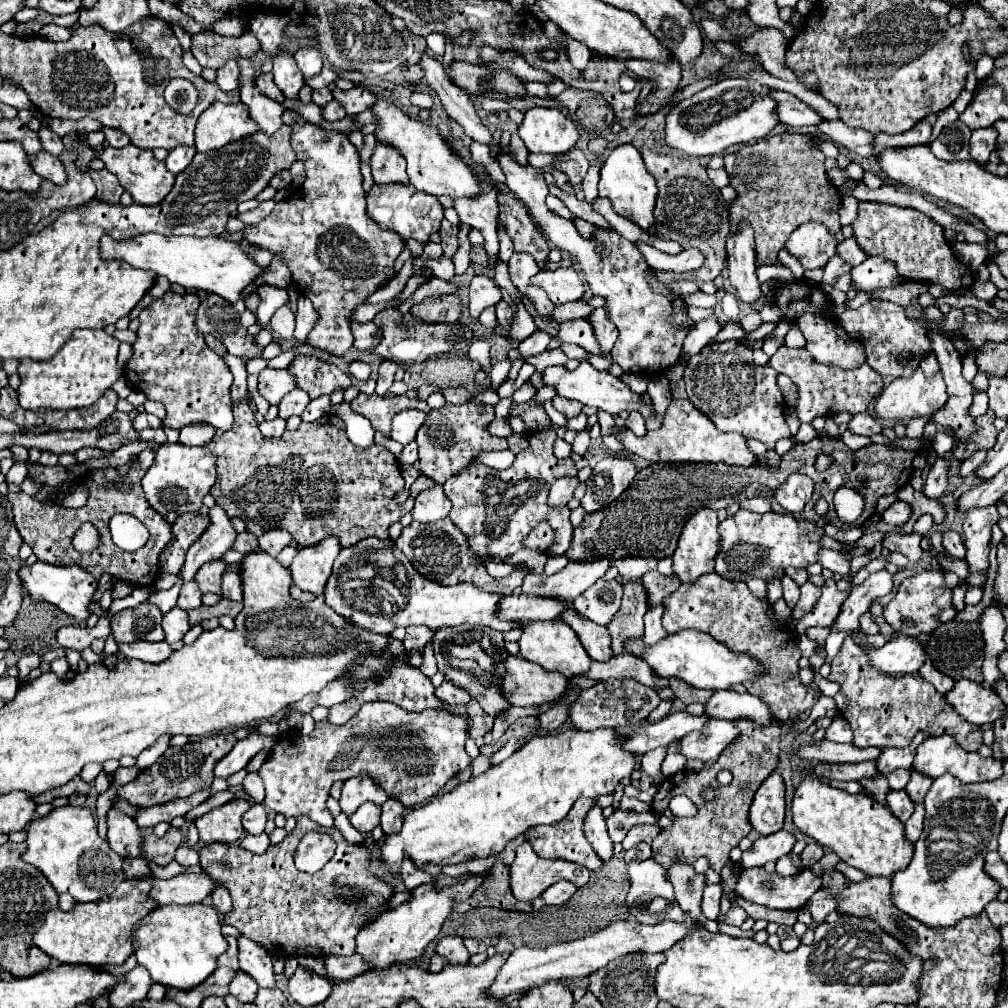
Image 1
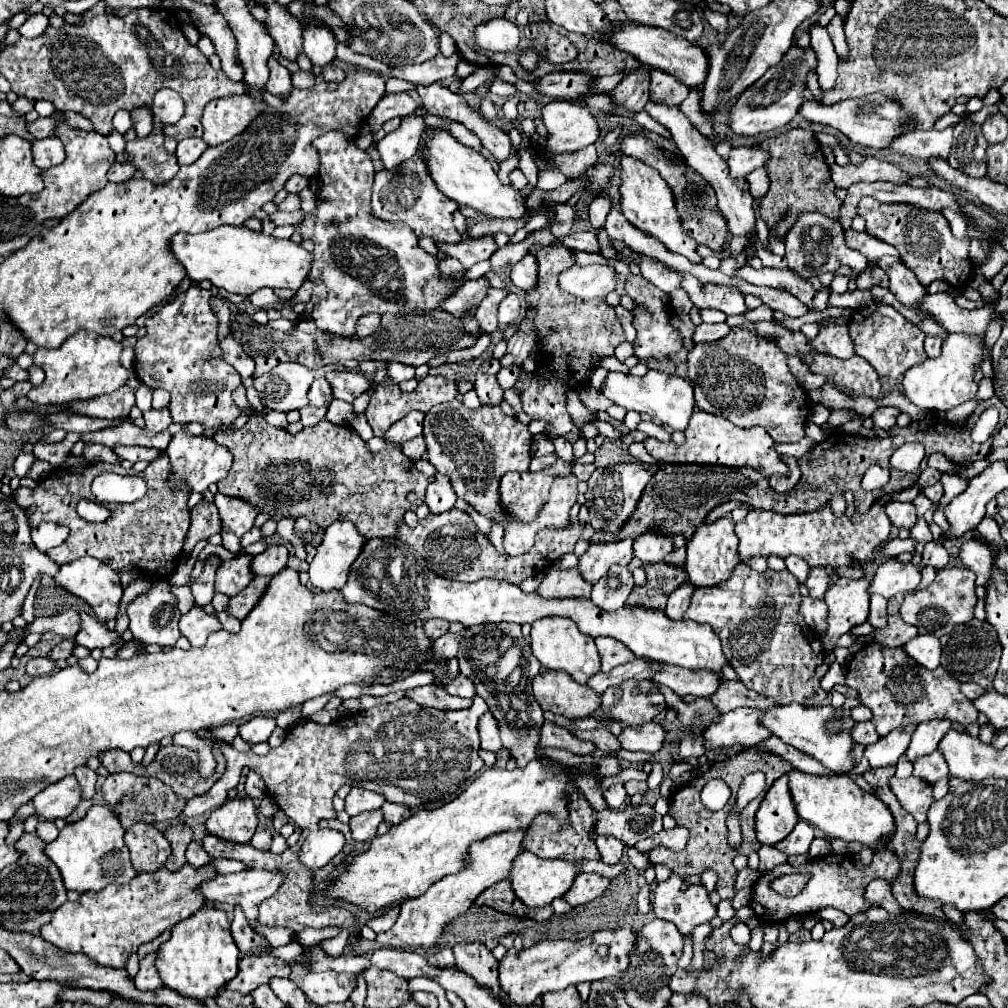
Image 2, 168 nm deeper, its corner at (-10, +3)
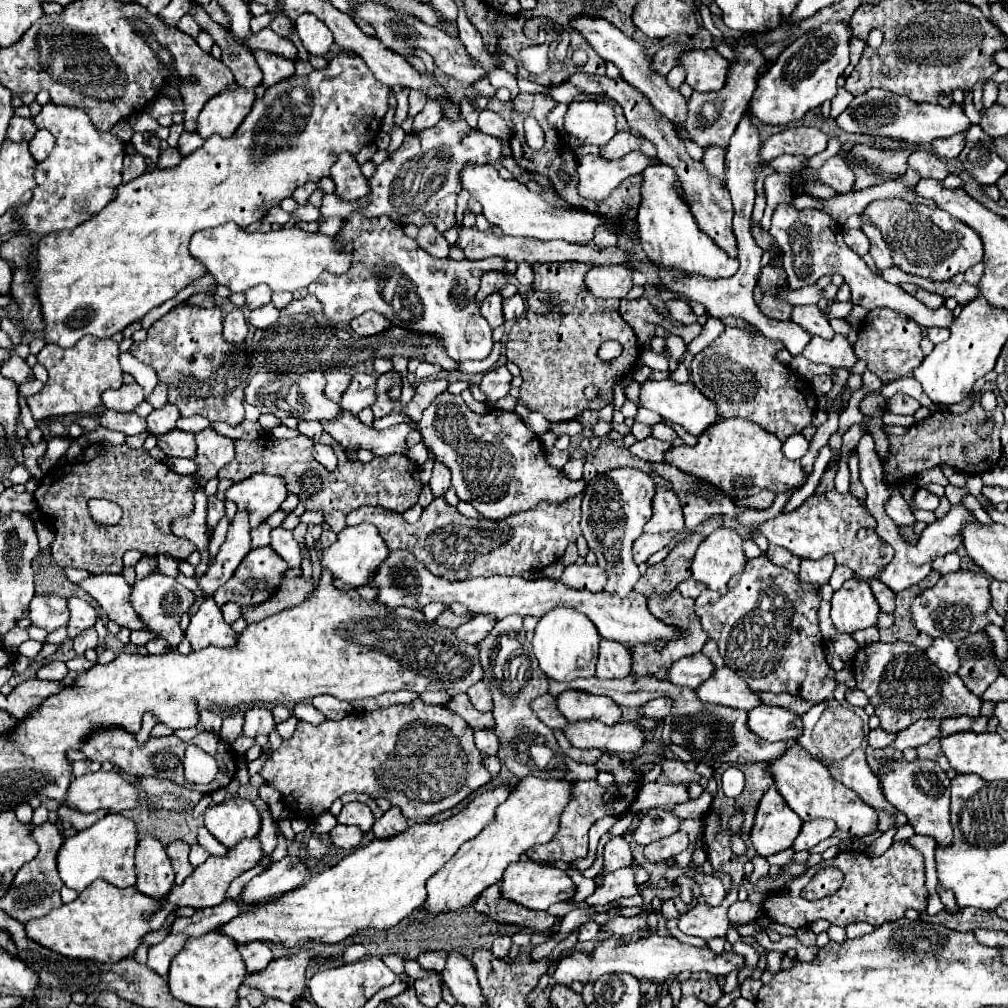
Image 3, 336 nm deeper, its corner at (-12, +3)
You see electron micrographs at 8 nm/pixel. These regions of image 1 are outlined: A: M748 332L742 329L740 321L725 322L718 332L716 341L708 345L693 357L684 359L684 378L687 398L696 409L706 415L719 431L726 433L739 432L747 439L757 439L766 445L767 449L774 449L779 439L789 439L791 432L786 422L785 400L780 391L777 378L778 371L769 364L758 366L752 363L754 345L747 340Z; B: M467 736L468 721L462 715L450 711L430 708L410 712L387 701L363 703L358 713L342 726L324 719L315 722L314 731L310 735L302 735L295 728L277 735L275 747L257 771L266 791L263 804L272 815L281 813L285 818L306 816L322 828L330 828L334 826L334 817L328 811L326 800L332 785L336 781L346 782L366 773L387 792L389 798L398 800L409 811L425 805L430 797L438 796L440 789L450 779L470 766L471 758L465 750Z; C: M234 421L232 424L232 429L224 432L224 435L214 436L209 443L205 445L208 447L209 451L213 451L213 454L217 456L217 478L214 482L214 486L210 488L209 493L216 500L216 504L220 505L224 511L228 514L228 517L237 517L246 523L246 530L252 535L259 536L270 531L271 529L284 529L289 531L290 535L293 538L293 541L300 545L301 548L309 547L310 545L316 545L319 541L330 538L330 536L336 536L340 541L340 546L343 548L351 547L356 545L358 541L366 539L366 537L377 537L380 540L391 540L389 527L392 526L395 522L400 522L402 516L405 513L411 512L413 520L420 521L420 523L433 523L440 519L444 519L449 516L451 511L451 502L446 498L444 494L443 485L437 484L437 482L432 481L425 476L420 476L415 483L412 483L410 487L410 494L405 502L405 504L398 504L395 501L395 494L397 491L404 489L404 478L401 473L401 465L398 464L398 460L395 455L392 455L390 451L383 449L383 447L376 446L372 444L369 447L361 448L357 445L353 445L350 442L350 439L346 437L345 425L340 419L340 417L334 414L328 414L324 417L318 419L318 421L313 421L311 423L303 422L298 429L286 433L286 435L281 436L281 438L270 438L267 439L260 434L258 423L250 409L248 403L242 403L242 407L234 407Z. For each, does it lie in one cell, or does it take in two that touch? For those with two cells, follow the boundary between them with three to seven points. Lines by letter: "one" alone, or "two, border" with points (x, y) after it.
A: two, border (716, 341), (725, 339), (747, 341)
B: one
C: two, border (436, 484), (422, 490), (415, 497), (411, 512)

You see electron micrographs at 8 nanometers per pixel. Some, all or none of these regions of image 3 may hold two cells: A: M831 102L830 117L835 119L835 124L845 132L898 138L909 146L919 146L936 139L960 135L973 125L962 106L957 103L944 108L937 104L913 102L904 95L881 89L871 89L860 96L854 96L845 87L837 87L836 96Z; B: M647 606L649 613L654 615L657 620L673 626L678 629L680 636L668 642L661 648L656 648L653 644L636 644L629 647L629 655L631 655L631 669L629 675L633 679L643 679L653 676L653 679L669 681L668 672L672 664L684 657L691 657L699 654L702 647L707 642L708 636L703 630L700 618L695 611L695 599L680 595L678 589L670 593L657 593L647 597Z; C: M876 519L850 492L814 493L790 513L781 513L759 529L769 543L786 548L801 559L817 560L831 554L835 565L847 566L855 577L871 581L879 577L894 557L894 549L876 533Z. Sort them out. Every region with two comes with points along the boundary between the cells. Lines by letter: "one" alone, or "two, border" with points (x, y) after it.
A: two, border (855, 96), (845, 108), (836, 119)
B: one
C: one

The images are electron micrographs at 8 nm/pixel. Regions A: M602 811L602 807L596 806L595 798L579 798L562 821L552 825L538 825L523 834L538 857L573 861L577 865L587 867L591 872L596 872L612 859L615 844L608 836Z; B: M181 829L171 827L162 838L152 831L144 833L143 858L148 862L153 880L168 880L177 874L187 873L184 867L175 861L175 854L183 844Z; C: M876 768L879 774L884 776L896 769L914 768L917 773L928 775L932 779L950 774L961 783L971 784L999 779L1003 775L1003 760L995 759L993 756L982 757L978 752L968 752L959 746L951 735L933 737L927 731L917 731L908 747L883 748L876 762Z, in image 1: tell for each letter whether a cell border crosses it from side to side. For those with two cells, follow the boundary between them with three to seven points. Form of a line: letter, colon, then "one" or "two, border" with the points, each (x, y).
A: two, border (595, 806), (586, 814), (582, 828), (589, 844), (604, 863)
B: two, border (145, 859), (151, 859), (160, 865), (174, 860)
C: two, border (930, 736), (916, 748), (912, 767)

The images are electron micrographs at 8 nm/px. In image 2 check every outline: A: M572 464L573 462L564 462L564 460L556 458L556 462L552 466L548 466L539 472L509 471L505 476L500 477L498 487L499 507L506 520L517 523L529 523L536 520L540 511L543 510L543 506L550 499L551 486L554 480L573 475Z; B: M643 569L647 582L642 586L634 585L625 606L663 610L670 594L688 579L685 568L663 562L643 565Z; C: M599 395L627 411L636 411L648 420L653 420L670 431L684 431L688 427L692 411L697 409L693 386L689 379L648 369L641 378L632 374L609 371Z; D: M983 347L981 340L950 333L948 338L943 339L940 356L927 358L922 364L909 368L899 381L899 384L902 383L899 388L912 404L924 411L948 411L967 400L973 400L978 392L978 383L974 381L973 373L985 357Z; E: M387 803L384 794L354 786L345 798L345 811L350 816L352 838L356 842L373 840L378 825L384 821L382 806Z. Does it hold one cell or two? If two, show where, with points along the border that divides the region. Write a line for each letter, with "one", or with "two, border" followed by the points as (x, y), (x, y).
A: one
B: one
C: one
D: one
E: two, border (380, 809), (378, 807), (361, 811), (350, 817)

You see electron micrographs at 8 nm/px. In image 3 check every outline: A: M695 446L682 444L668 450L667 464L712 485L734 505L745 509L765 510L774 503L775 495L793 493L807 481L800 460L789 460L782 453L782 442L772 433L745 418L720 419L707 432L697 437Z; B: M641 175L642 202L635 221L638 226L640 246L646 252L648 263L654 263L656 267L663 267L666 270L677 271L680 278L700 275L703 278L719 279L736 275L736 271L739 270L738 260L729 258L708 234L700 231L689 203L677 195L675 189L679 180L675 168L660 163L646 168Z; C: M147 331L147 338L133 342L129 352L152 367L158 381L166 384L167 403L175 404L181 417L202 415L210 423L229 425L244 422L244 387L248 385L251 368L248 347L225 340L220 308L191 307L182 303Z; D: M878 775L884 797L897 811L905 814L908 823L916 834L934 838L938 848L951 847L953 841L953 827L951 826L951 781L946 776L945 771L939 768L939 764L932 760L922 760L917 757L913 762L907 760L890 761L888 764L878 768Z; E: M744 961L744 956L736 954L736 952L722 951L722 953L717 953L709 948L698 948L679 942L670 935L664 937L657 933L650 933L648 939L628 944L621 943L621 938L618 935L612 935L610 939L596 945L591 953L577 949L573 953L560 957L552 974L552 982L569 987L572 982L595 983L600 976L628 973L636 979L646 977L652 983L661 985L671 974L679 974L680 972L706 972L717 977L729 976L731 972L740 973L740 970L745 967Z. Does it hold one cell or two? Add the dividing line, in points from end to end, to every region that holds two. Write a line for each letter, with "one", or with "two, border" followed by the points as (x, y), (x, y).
A: two, border (774, 495), (768, 490), (761, 490), (751, 496), (733, 500)
B: one
C: one
D: one
E: one

